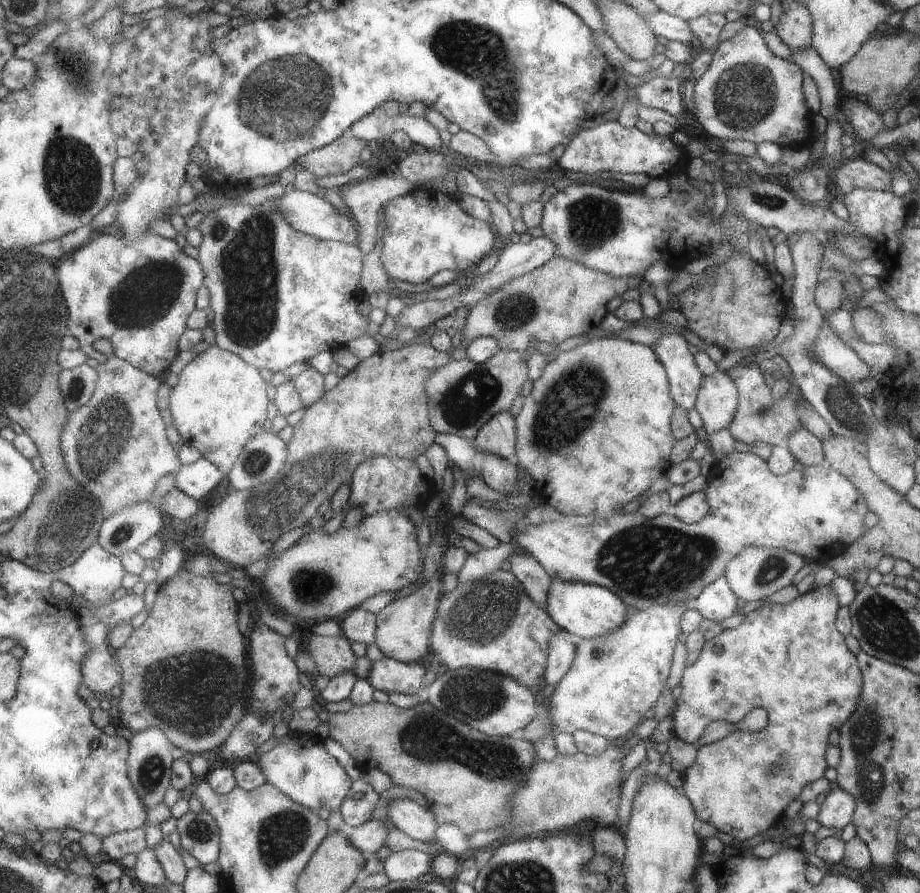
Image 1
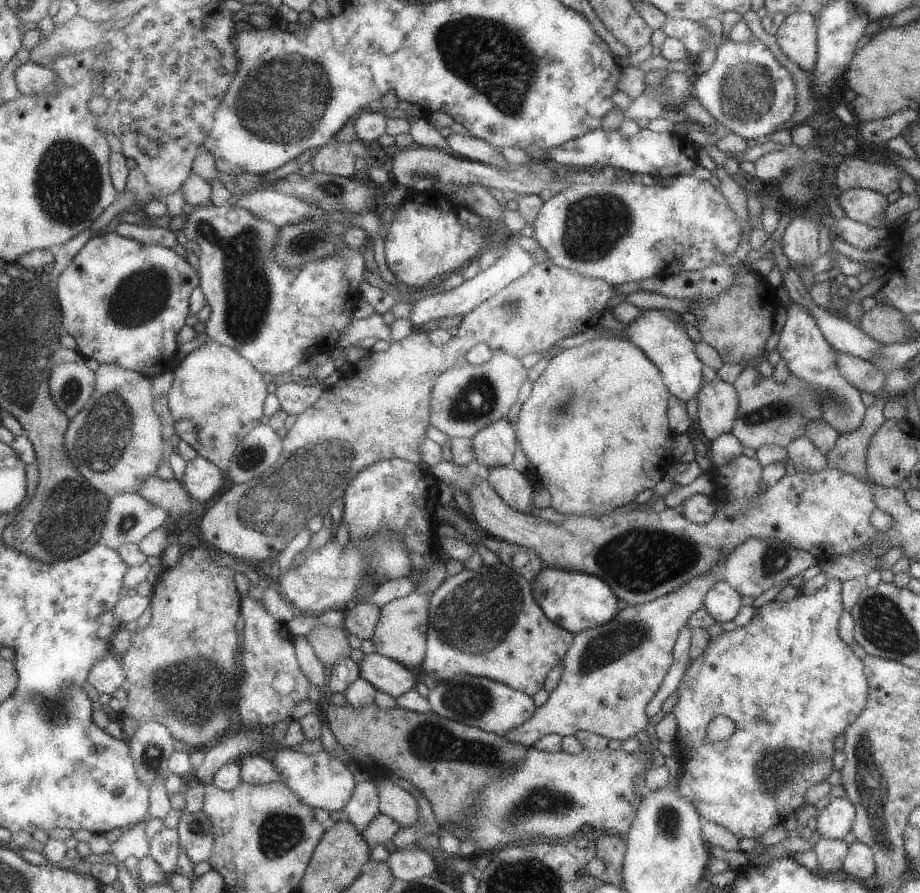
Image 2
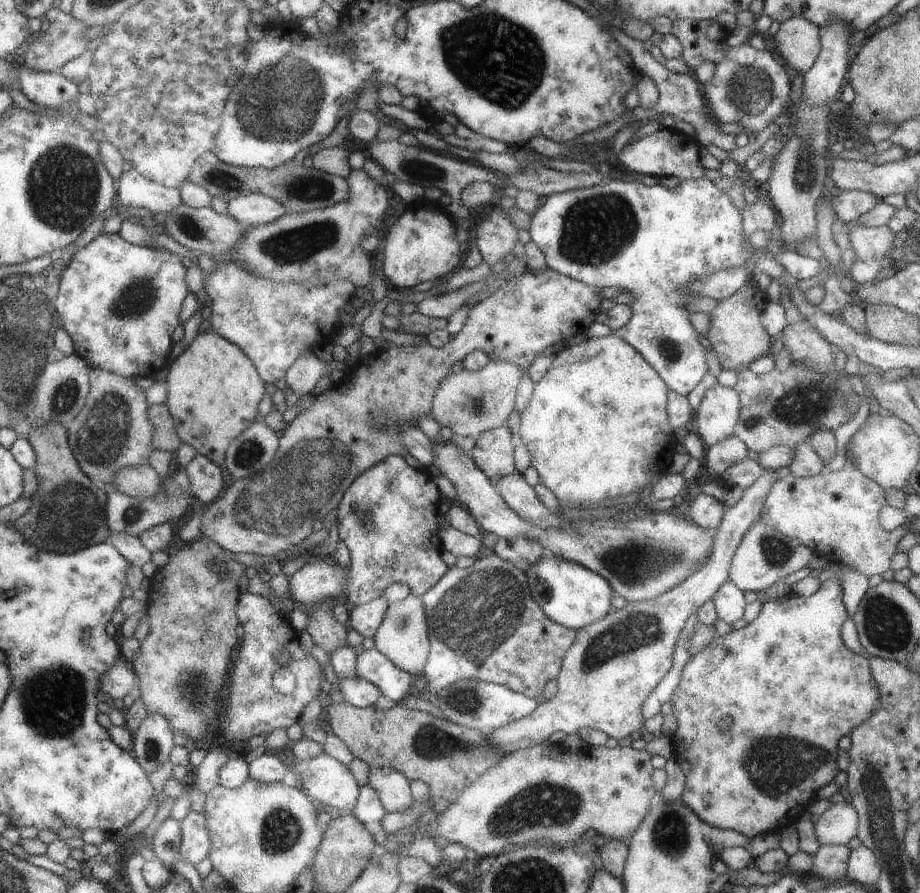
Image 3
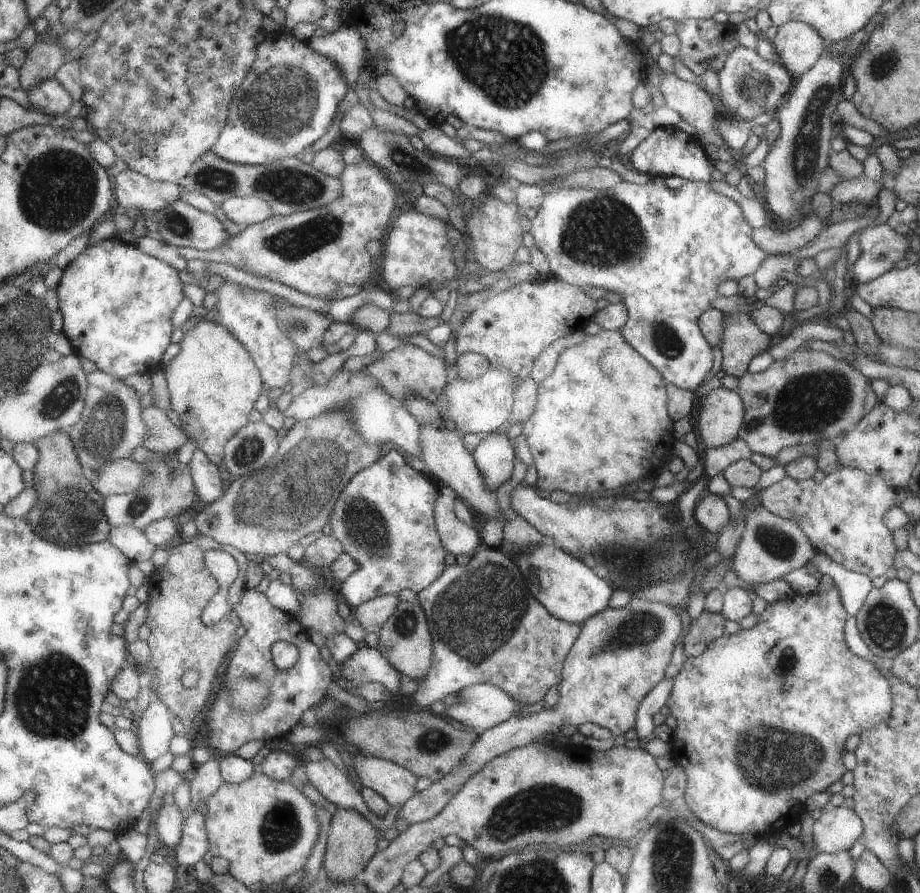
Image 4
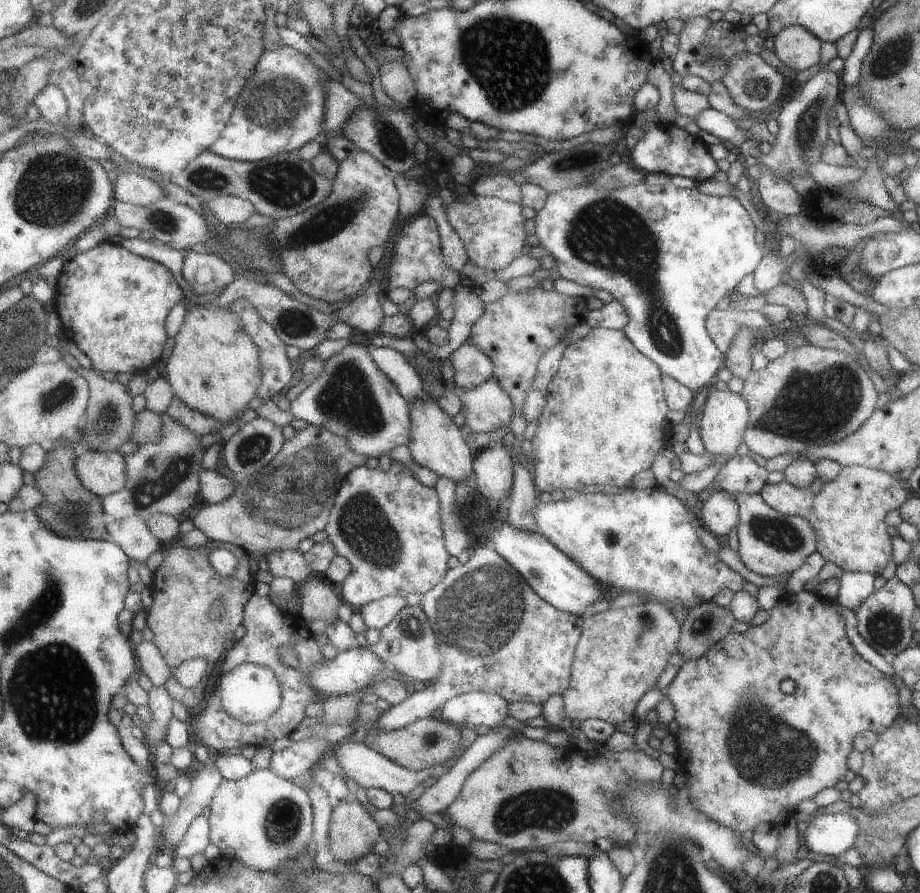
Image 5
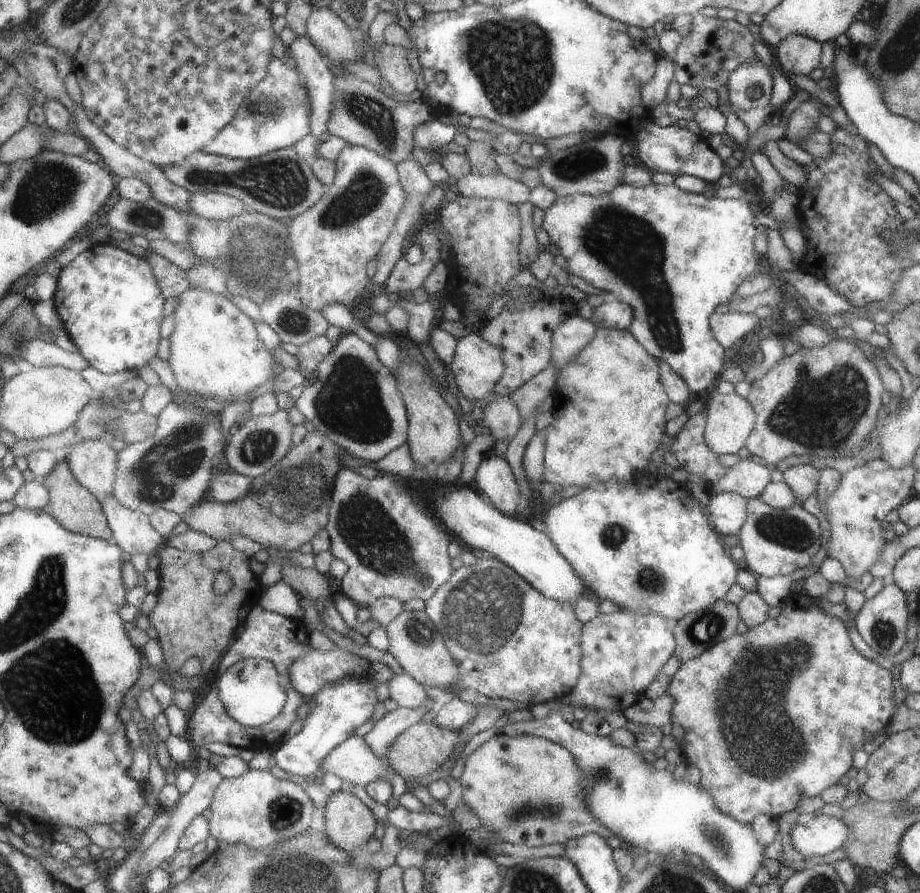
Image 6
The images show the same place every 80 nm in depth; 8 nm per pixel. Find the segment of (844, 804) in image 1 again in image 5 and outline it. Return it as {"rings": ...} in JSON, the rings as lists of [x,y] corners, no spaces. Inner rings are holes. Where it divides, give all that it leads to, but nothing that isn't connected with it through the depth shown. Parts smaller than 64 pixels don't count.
{"rings":[[[822,813],[800,827],[798,838],[804,851],[839,857],[852,846],[856,832],[856,822],[849,813]]]}

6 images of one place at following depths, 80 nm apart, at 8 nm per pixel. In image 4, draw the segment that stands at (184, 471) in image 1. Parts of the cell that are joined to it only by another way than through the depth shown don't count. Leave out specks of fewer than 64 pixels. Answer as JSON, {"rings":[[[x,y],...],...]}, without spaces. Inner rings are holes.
{"rings":[[[203,449],[195,450],[189,463],[198,497],[207,505],[219,500],[226,491],[219,466],[209,460]]]}

